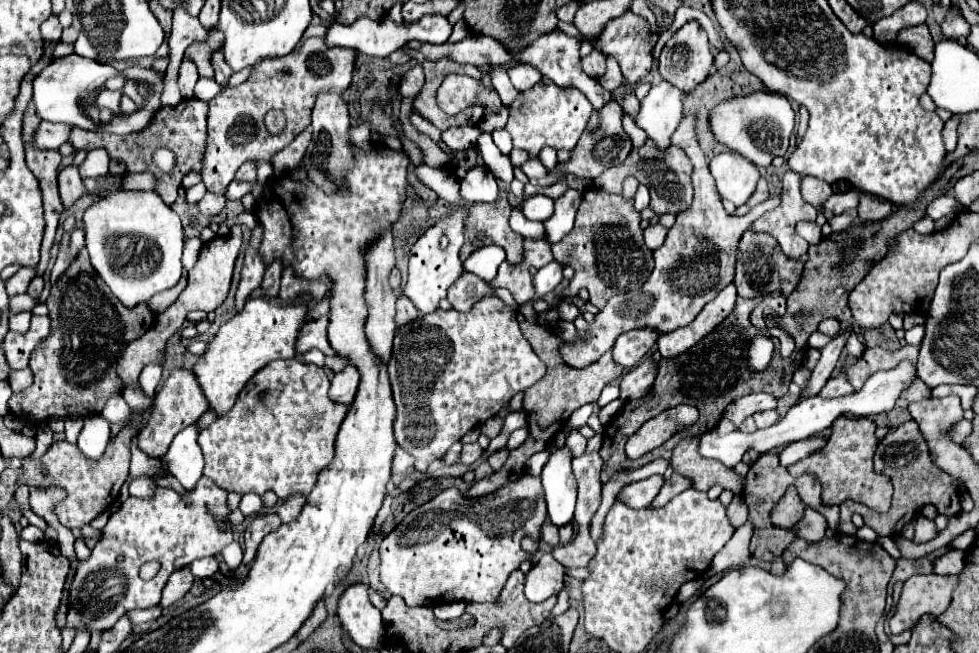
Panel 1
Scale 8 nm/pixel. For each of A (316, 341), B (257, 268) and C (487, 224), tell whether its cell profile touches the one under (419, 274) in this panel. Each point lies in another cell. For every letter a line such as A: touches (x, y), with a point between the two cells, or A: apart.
A: apart
B: apart
C: touches (464, 236)

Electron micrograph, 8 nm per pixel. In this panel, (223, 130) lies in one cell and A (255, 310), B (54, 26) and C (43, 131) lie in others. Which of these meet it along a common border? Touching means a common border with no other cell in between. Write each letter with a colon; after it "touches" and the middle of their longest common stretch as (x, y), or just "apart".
A: apart
B: apart
C: apart

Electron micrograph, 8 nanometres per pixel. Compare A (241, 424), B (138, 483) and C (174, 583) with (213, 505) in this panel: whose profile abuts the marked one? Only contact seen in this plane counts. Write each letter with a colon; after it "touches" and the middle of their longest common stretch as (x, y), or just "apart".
A: touches (216, 483)
B: touches (144, 496)
C: touches (167, 580)

